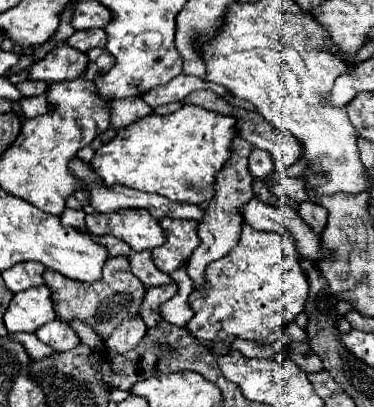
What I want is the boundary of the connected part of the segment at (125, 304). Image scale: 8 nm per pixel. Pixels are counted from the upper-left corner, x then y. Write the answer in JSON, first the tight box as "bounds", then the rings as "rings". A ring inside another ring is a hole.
{"bounds":[43,256,145,338],"rings":[[[127,256],[107,258],[107,262],[103,266],[103,278],[93,282],[93,284],[69,280],[55,270],[45,270],[43,276],[45,276],[45,284],[51,288],[53,302],[57,302],[55,310],[57,310],[57,316],[61,318],[61,322],[69,322],[73,318],[79,318],[79,320],[91,324],[91,328],[99,336],[109,338],[111,330],[115,330],[115,326],[119,326],[119,322],[123,322],[123,318],[139,314],[145,286],[143,286],[143,282],[139,282],[131,274]]]}

